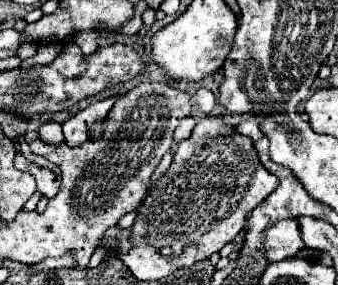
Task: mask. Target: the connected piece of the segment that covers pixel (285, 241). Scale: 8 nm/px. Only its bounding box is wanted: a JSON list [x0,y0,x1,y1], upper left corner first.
[263,220,303,262]

